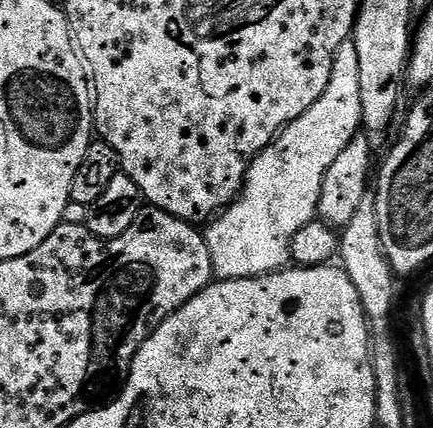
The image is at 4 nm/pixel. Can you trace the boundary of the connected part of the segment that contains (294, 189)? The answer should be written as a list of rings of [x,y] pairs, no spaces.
[[[353,40],[344,42],[340,47],[340,51],[336,51],[334,56],[334,66],[332,67],[332,79],[328,79],[328,87],[324,91],[324,95],[320,95],[320,99],[316,99],[316,103],[312,103],[312,107],[308,107],[308,111],[304,111],[304,115],[300,115],[300,119],[296,119],[292,124],[287,125],[285,129],[279,133],[278,137],[272,144],[265,149],[259,157],[257,157],[250,169],[246,172],[246,181],[242,185],[242,189],[234,198],[233,205],[229,206],[225,211],[218,214],[205,226],[204,236],[208,243],[208,255],[212,255],[212,267],[214,268],[215,278],[219,281],[231,281],[232,279],[248,279],[249,277],[263,277],[266,273],[277,273],[280,269],[287,268],[288,258],[290,256],[290,244],[292,243],[292,235],[296,235],[296,231],[300,231],[300,227],[304,227],[309,221],[318,217],[318,204],[320,203],[320,187],[324,175],[328,175],[328,167],[332,167],[332,163],[336,163],[336,158],[340,156],[340,151],[344,151],[344,147],[348,147],[348,143],[352,143],[352,139],[359,136],[362,126],[362,108],[360,107],[360,66],[356,59],[356,47]]]

